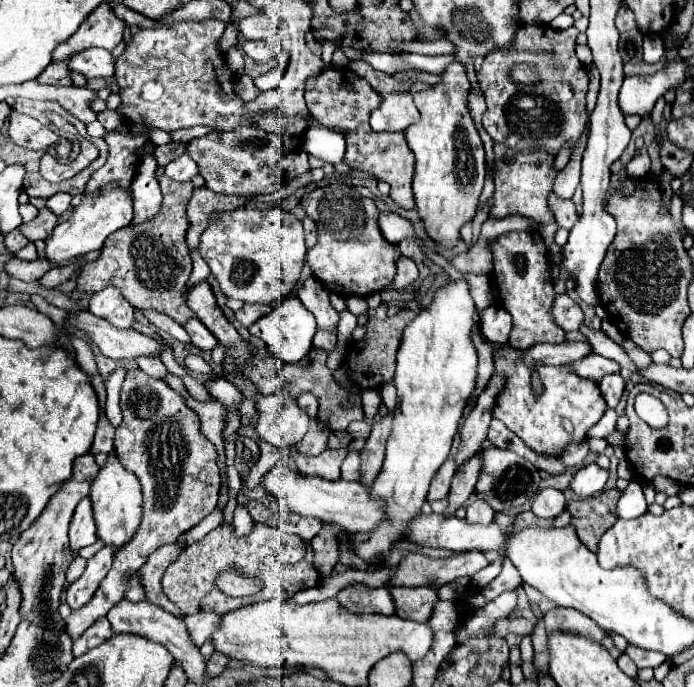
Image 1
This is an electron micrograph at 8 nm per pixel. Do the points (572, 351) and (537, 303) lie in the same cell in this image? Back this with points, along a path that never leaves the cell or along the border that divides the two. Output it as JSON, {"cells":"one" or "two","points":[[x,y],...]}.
{"cells":"two","points":[[522,349],[532,347],[532,345],[537,345],[538,343],[560,344],[566,340]]}

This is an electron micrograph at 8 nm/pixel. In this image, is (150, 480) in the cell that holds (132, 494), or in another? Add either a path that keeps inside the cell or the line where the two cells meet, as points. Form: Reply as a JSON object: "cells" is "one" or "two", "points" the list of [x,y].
{"cells":"two","points":[[113,452],[116,452],[122,465],[138,477],[143,495],[141,525],[136,533],[134,533],[134,536],[120,548]]}

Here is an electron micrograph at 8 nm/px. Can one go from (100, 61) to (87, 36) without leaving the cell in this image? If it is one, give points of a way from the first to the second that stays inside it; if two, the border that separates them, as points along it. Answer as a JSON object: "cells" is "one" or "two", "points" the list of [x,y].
{"cells":"two","points":[[66,60],[69,56],[73,56],[74,53],[79,53],[82,52],[84,49],[94,47],[104,48],[111,52]]}

